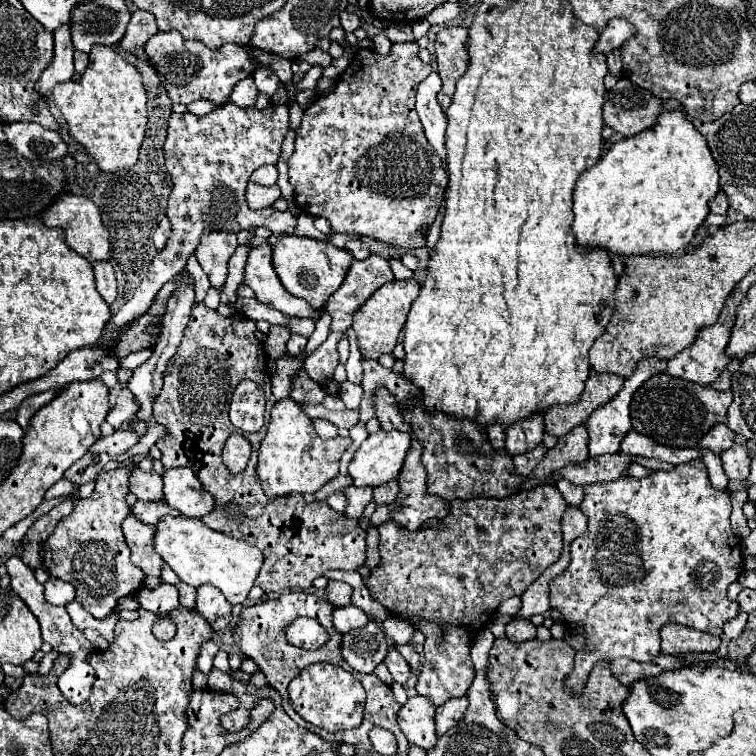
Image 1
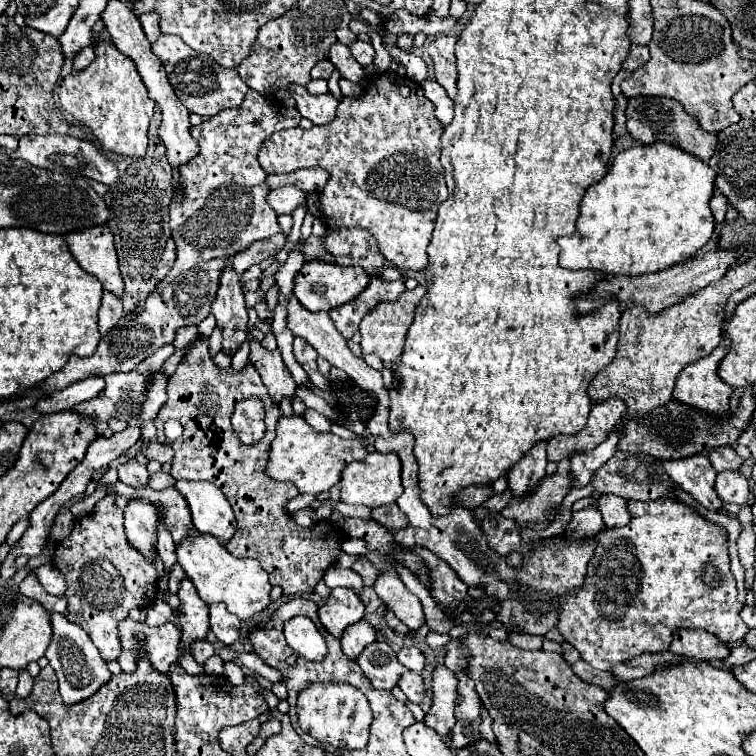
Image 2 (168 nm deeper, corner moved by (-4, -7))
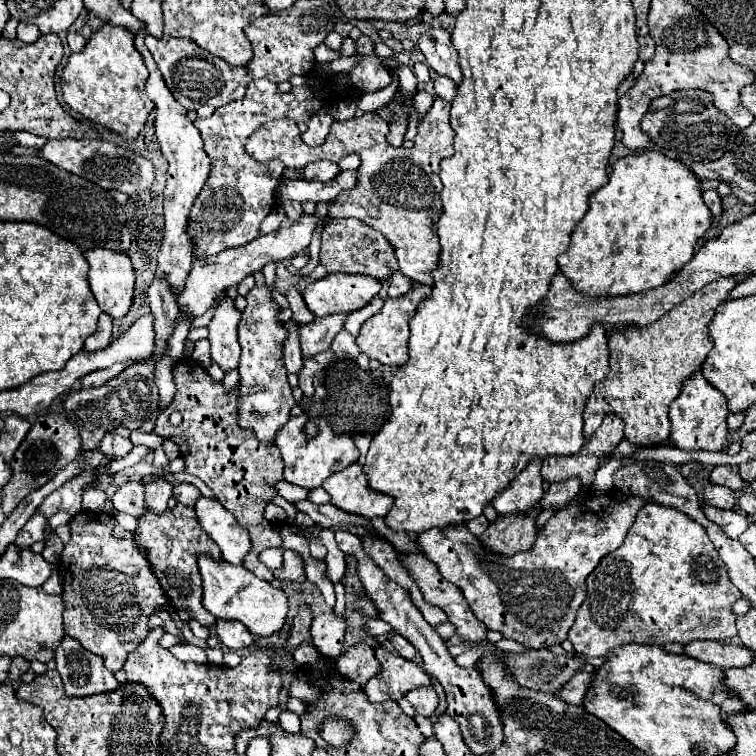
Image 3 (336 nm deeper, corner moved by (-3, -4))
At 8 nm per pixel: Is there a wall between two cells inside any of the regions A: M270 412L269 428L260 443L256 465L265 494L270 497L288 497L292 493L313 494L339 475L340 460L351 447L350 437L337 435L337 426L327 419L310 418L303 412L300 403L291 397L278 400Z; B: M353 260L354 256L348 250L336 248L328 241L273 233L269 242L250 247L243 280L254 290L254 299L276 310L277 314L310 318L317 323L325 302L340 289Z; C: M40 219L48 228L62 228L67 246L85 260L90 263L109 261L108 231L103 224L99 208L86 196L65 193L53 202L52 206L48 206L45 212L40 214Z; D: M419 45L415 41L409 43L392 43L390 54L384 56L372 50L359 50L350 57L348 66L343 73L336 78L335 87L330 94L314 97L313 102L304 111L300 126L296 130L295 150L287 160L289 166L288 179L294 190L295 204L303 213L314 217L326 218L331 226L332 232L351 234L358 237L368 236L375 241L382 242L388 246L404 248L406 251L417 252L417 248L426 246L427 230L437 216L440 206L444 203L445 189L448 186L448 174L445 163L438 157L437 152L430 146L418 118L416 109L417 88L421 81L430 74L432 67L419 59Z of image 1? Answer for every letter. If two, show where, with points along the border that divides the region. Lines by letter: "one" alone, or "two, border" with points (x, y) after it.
A: two, border (312, 419), (314, 431), (323, 439), (338, 435)
B: two, border (283, 234), (272, 245), (271, 250), (271, 263), (278, 280), (288, 291), (321, 311)
C: one
D: one

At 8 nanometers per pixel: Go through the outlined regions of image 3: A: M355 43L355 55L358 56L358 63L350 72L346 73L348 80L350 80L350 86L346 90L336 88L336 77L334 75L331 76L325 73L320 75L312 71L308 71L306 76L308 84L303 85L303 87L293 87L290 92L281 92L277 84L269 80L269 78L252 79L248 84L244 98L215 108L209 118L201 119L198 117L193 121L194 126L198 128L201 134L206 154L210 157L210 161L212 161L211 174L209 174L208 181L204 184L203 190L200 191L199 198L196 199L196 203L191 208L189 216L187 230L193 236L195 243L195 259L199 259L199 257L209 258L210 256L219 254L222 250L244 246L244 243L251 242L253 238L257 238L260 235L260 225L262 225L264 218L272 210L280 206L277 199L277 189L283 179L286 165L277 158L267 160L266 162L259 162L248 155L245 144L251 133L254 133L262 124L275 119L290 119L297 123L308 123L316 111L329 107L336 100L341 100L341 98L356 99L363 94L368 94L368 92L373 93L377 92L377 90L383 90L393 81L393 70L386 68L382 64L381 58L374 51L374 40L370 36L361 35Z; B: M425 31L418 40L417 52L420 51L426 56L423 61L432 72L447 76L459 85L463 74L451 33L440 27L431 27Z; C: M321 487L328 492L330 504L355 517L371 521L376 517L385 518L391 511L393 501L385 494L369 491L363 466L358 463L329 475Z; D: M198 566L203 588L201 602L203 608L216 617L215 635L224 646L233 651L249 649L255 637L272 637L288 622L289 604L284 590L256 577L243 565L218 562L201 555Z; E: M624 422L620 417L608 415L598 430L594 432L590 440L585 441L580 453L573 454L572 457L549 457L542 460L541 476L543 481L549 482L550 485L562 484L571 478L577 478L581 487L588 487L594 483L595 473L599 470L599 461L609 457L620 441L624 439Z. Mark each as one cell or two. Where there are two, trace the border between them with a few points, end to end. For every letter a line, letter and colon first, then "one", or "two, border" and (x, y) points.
A: one
B: one
C: one
D: two, border (217, 619), (239, 621), (254, 637)
E: one

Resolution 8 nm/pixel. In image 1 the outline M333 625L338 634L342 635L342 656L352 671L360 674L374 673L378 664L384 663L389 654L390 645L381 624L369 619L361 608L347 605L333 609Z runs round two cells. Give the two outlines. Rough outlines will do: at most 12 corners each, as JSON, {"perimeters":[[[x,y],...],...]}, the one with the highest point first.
{"perimeters":[[[361,608],[333,609],[338,634],[366,626],[370,619]],[[381,624],[342,634],[342,656],[352,671],[374,673],[390,645]]]}

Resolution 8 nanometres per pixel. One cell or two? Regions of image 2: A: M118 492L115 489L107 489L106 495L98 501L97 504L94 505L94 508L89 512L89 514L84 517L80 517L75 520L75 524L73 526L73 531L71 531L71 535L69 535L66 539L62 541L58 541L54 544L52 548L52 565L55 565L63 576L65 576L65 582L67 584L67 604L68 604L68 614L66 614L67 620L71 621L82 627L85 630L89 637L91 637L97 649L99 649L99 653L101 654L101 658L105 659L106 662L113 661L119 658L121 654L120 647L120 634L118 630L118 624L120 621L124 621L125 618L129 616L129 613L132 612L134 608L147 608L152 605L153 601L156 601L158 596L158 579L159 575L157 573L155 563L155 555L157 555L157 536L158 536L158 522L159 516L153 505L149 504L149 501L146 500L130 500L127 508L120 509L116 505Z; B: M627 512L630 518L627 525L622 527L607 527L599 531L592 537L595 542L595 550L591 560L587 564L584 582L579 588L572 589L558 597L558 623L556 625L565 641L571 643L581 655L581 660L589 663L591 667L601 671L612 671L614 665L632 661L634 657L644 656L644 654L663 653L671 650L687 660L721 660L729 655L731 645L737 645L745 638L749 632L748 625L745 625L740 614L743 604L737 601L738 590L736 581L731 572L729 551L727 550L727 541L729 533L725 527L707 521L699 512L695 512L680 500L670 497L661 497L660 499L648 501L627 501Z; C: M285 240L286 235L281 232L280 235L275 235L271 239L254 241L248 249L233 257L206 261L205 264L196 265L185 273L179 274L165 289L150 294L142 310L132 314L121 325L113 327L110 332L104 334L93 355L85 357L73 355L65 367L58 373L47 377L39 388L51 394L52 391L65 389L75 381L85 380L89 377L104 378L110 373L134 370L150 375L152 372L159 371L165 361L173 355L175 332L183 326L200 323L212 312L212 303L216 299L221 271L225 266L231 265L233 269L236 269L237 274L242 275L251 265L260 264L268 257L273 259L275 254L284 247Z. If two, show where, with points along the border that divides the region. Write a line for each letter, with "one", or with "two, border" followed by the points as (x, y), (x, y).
A: two, border (124, 510), (123, 527), (125, 539), (153, 564)
B: two, border (730, 646), (716, 635), (700, 628), (677, 628), (671, 635), (669, 649)
C: two, border (172, 344), (167, 343), (151, 355), (145, 357), (136, 365), (136, 369)

